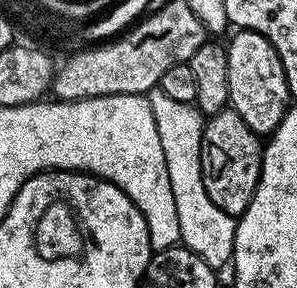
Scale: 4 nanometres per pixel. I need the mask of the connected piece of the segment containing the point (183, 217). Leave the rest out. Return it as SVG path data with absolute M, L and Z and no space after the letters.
M159 89L148 90L149 108L153 108L153 120L157 123L157 137L165 152L165 168L169 168L169 184L173 188L173 201L177 204L177 221L181 224L181 242L193 251L205 264L220 268L237 254L235 223L232 215L221 212L205 192L201 172L201 140L205 125L204 115L194 104L181 104Z

